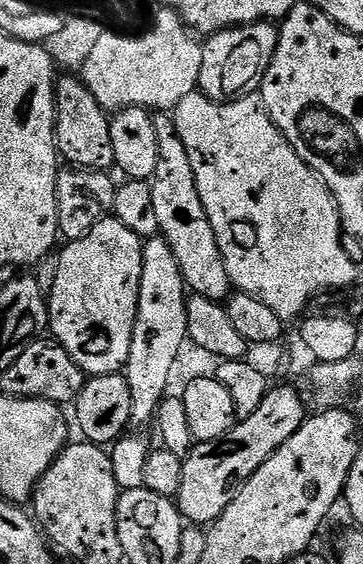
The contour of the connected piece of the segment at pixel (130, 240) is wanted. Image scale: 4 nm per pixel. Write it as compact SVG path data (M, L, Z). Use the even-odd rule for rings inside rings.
M112 214L106 216L84 238L71 240L63 252L57 253L58 269L56 286L48 294L50 323L48 332L68 354L87 377L112 376L121 373L128 362L132 350L132 330L136 326L136 310L140 298L140 274L142 273L143 237L132 234L124 222Z

